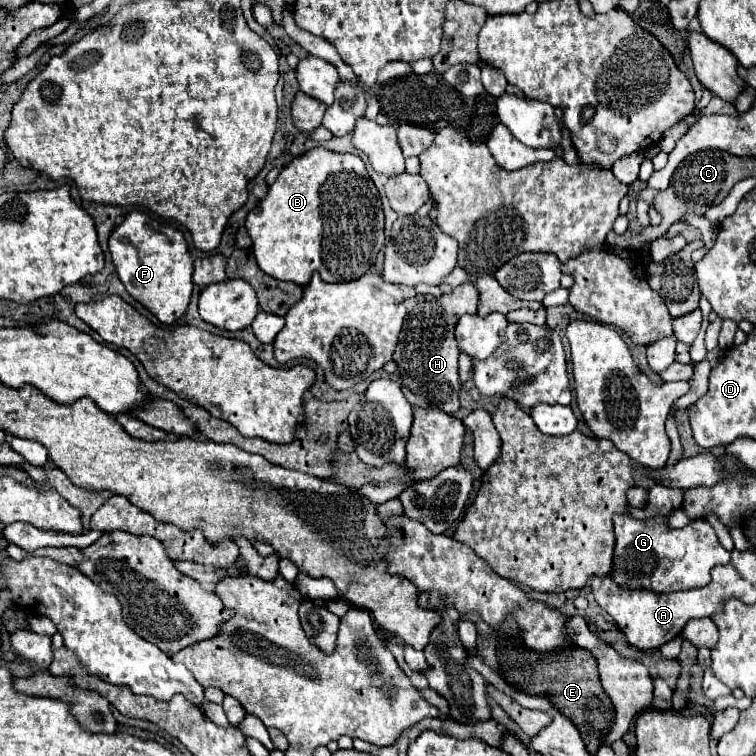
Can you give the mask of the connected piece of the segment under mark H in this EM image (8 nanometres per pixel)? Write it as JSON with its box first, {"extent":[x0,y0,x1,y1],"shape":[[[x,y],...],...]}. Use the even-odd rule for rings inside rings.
{"extent":[394,281,478,413],"shape":[[[468,281],[438,299],[412,297],[406,299],[404,305],[408,313],[404,317],[400,341],[394,351],[394,361],[402,377],[402,385],[406,385],[416,395],[424,395],[428,403],[434,403],[434,407],[446,413],[456,413],[460,409],[458,393],[462,383],[458,377],[458,347],[454,339],[454,325],[464,313],[476,313],[478,291],[474,283]]]}

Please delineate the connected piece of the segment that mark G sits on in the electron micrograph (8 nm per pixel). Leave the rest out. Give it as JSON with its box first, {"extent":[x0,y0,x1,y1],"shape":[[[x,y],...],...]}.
{"extent":[610,513,730,593],"shape":[[[632,513],[614,515],[616,547],[610,579],[622,589],[648,589],[654,593],[672,593],[696,589],[710,583],[710,569],[726,565],[730,553],[720,545],[708,521],[700,521],[700,529],[686,525],[684,529],[668,527],[668,515],[636,519]]]}

